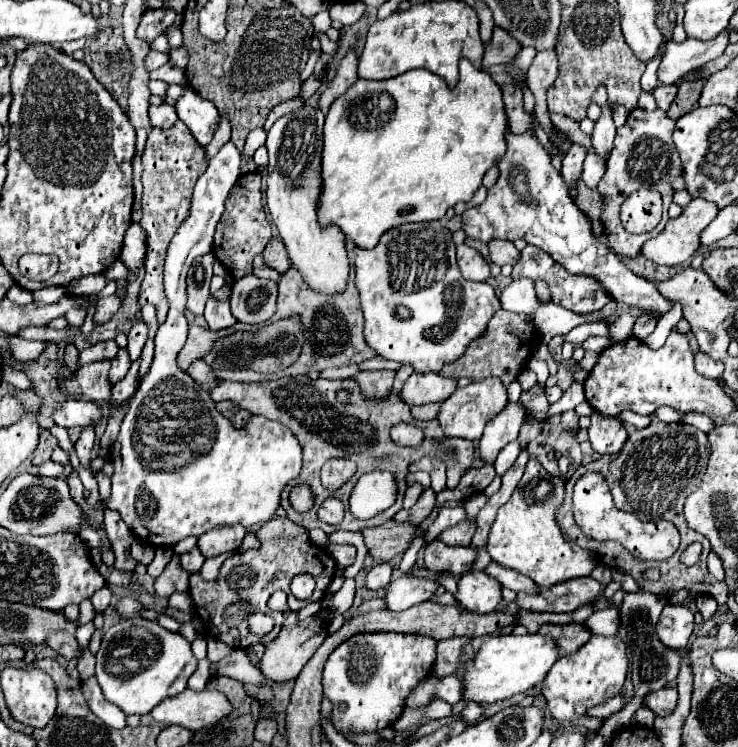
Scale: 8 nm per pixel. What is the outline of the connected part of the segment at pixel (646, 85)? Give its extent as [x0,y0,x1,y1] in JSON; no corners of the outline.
[642,38,669,92]

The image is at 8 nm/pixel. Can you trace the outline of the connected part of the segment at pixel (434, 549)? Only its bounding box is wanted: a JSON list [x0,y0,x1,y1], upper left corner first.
[424,538,478,576]

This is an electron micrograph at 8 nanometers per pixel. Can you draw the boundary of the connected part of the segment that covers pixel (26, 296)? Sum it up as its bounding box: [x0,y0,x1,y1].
[6,284,33,306]

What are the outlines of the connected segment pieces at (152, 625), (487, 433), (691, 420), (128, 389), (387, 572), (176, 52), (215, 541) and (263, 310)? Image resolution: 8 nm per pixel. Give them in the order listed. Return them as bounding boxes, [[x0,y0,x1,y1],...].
[[96,616,198,714],[480,402,524,462],[682,414,716,432],[110,358,140,402],[366,562,394,590],[169,45,188,69],[198,524,246,558],[232,274,278,324]]

